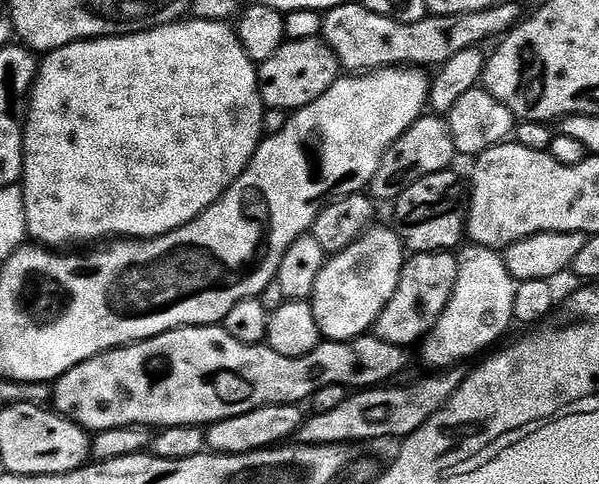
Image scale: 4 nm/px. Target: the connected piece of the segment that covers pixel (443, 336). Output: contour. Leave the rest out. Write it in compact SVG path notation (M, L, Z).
M466 244L461 247L457 259L458 279L452 300L420 348L426 368L430 370L461 365L462 360L472 358L496 343L514 322L517 283L508 272L505 257L499 251Z

